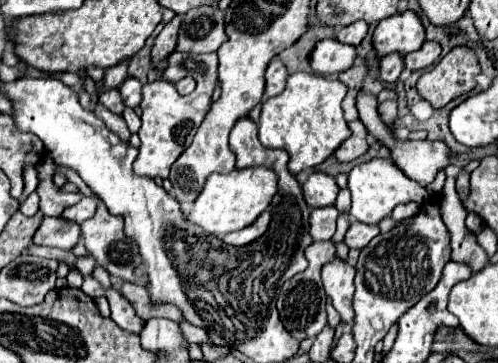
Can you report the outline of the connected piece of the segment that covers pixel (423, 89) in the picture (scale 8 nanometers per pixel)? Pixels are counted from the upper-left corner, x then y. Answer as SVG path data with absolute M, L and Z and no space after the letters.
M456 46L432 70L420 76L418 92L434 108L442 108L460 94L470 92L476 86L478 72L480 66L474 50Z

